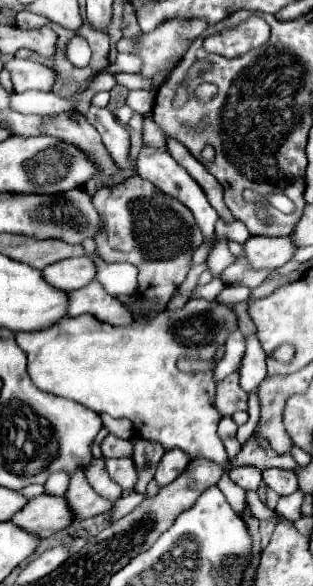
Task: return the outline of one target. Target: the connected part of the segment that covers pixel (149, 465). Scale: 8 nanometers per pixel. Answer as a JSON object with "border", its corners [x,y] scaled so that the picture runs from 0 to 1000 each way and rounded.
{"border":[[[435,747],[428,751],[428,788],[435,788],[435,799],[447,805],[447,819],[435,826],[435,840],[460,840],[466,836],[466,826],[492,816],[492,805],[498,805],[498,795],[511,788],[511,782],[524,778],[524,765],[518,758],[505,754],[486,754],[486,751],[460,751],[460,747]]]}

